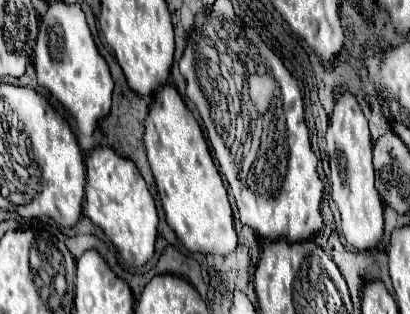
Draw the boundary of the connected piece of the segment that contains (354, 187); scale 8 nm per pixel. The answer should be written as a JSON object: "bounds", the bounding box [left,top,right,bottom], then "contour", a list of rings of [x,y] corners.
{"bounds":[326,86,384,250],"contour":[[[342,86],[334,90],[334,112],[326,132],[326,152],[330,156],[330,170],[332,170],[330,174],[332,200],[336,202],[342,216],[338,232],[358,250],[374,248],[384,234],[384,218],[382,218],[384,204],[374,188],[372,138],[360,102]]]}

